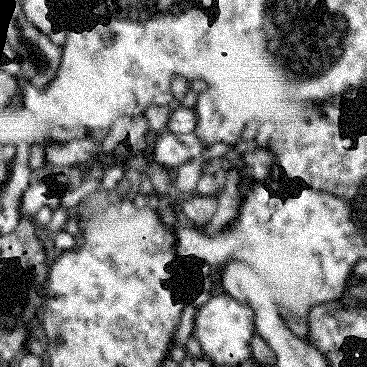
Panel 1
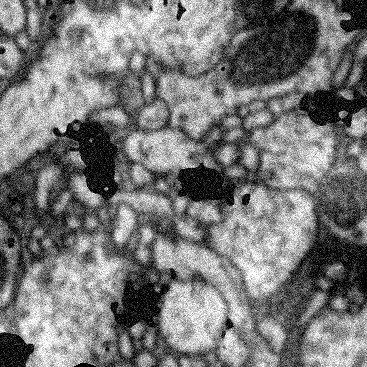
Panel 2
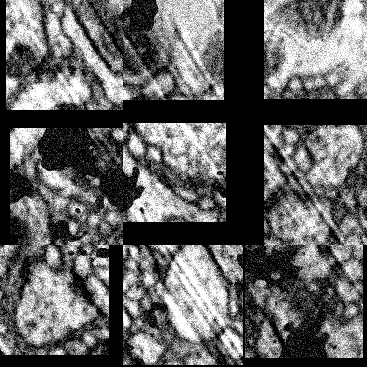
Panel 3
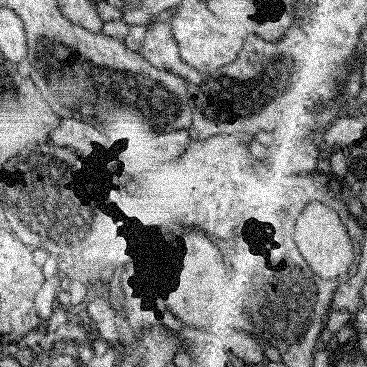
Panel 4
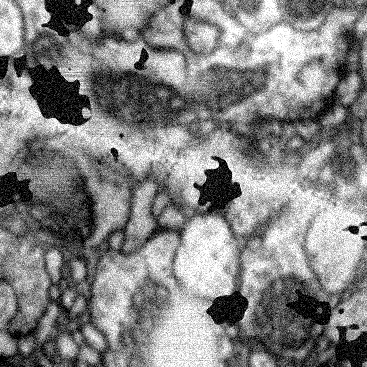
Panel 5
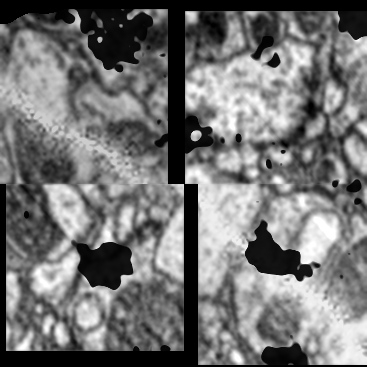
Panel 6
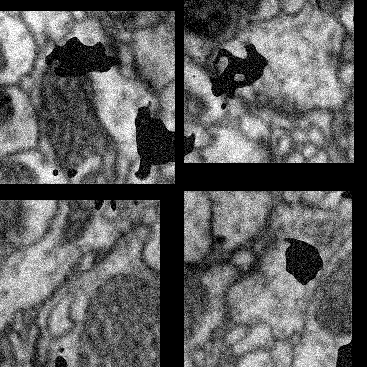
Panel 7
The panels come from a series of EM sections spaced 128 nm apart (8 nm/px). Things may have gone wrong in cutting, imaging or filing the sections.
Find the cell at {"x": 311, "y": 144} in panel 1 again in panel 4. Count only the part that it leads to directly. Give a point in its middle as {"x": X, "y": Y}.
{"x": 304, "y": 162}

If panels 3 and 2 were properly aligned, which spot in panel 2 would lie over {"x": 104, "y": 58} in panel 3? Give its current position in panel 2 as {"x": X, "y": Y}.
{"x": 73, "y": 91}

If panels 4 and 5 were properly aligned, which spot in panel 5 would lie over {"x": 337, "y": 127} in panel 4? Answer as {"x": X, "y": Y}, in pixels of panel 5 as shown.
{"x": 325, "y": 133}

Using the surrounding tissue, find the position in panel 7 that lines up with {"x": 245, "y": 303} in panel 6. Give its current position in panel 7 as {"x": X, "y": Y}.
{"x": 226, "y": 292}

